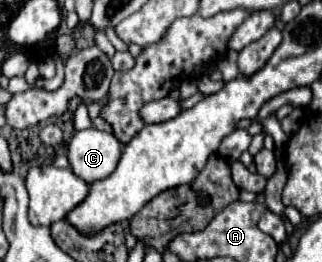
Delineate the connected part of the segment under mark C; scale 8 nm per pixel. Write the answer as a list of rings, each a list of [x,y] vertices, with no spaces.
[[[89,127],[75,133],[67,145],[67,157],[73,173],[83,181],[93,183],[115,171],[121,157],[121,143],[113,133]]]

